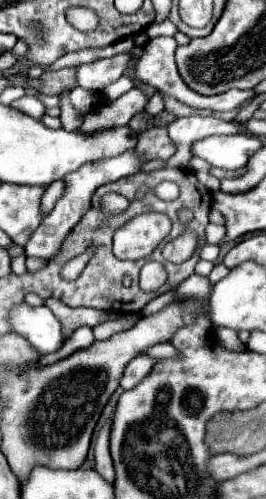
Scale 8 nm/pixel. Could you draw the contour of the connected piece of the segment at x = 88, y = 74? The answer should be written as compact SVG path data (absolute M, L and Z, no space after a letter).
M116 54L112 58L102 58L92 64L82 64L76 68L76 84L100 92L104 86L116 82L130 62L130 54Z

